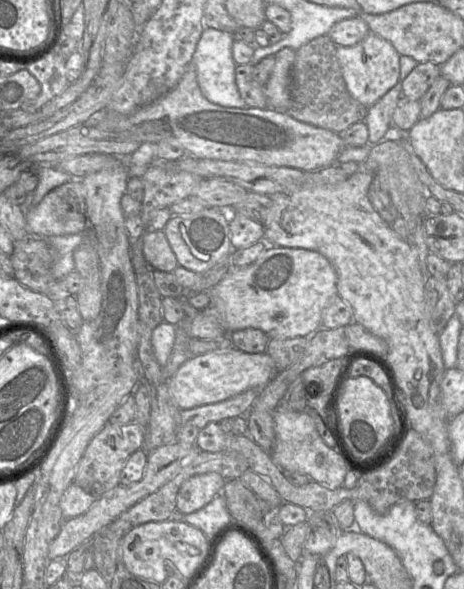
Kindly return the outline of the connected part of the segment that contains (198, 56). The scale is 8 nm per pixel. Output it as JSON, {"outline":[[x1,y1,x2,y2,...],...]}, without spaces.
{"outline":[[205,27,196,46,191,64,195,68,199,88,208,101,223,107,244,108,247,105,240,96,235,82,237,64,232,57,234,39,235,35,232,33]]}

